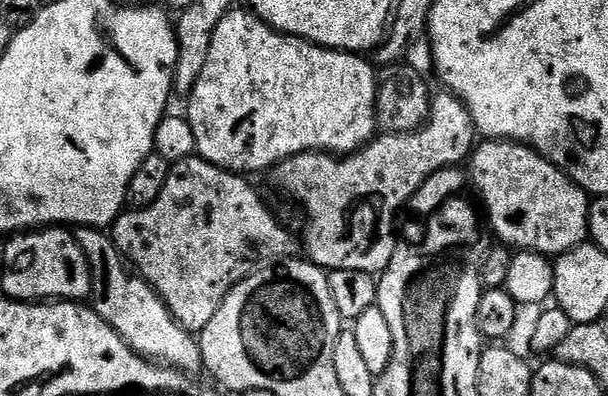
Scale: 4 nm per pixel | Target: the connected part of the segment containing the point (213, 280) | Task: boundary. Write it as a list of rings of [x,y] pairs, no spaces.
[[[197,154],[189,156],[186,160],[171,163],[168,182],[164,182],[164,190],[160,190],[160,198],[156,198],[156,202],[152,202],[147,208],[135,208],[133,210],[123,211],[112,225],[112,239],[114,245],[118,247],[118,251],[133,265],[138,275],[145,278],[145,280],[154,287],[158,297],[165,302],[168,306],[168,310],[173,314],[174,321],[188,333],[202,333],[204,326],[208,326],[208,322],[212,322],[212,314],[216,314],[216,310],[220,306],[220,302],[223,298],[226,297],[245,276],[252,275],[255,268],[279,258],[293,257],[295,253],[297,253],[294,252],[297,248],[299,251],[299,241],[295,239],[295,237],[294,241],[293,238],[282,229],[281,222],[266,209],[266,204],[258,197],[257,190],[246,180],[249,179],[247,179],[245,175],[237,172],[228,172],[224,168],[217,168],[216,165],[209,164],[207,160],[202,159],[202,157]]]

